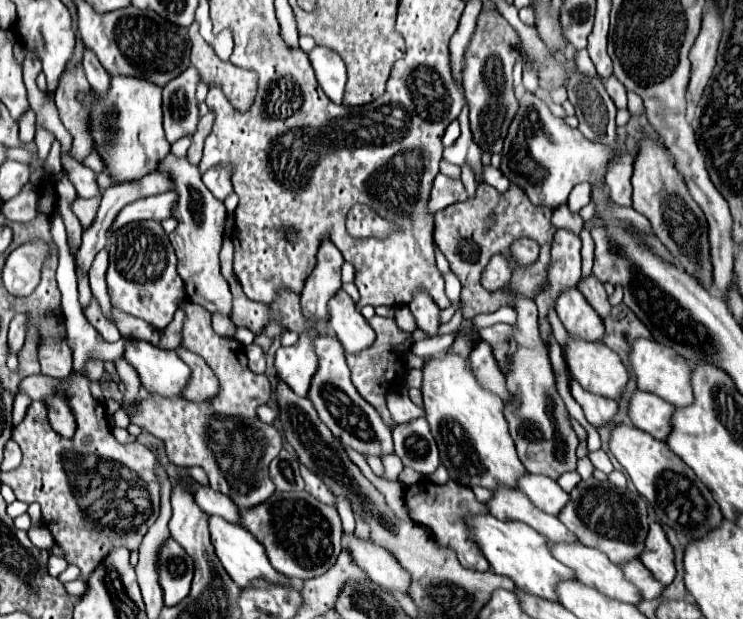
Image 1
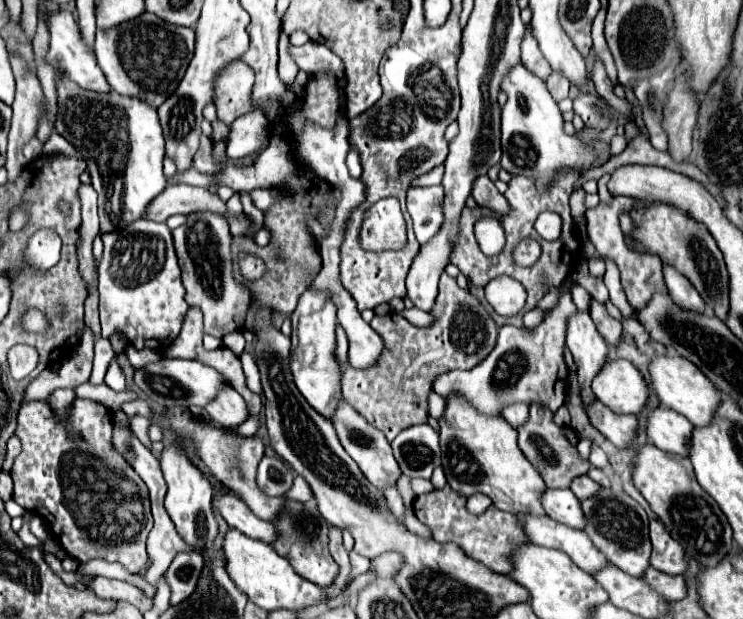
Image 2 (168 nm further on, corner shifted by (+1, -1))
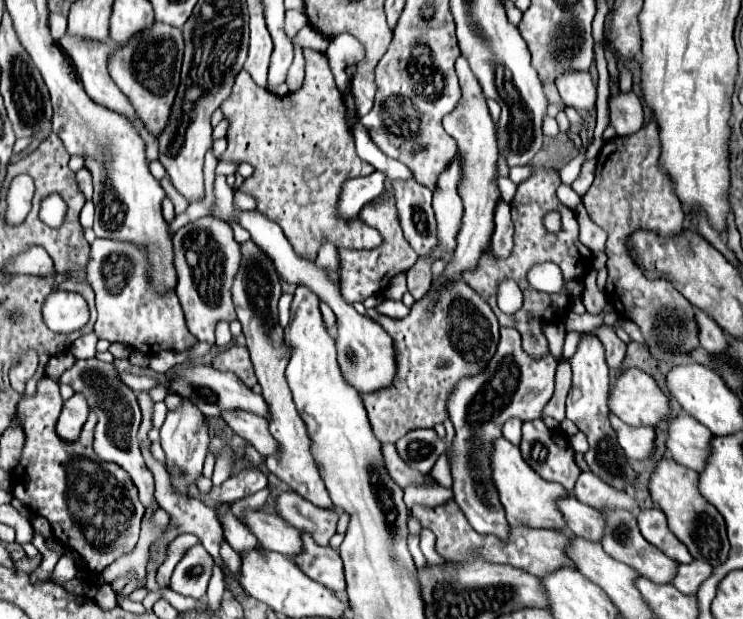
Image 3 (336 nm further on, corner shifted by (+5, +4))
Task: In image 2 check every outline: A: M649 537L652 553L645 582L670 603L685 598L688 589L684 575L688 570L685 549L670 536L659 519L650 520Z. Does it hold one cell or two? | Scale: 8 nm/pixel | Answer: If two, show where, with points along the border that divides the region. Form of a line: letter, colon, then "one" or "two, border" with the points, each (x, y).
A: two, border (650, 567), (672, 574), (683, 574)

